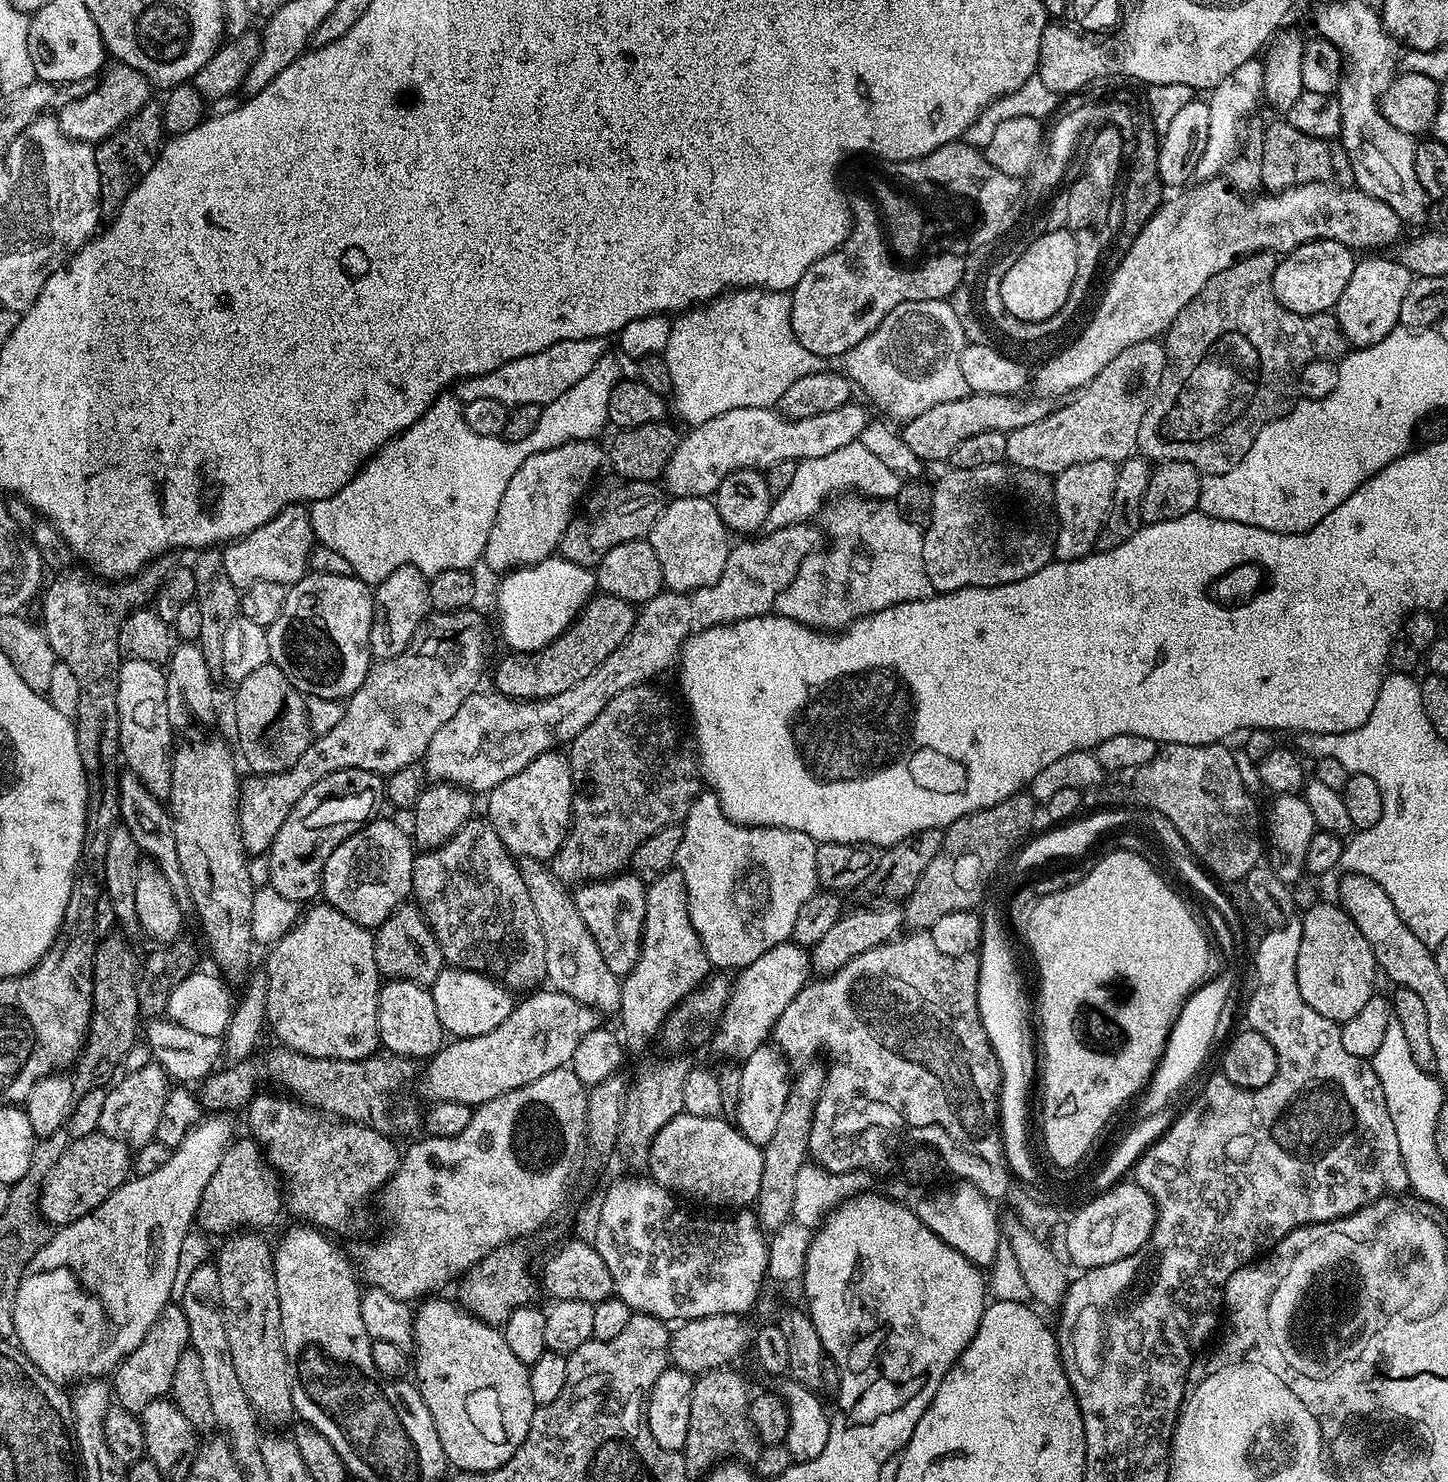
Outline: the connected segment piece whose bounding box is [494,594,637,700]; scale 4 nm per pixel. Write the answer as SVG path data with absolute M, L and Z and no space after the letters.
M593 595L580 615L572 621L572 625L545 648L540 648L537 652L509 651L508 657L496 668L495 691L501 696L509 696L511 700L545 700L562 694L562 690L570 690L570 686L578 686L582 678L590 678L590 674L594 674L594 670L602 666L602 662L606 662L606 658L610 658L610 654L614 654L614 650L618 650L618 646L622 646L628 639L633 626L636 625L636 613L637 609L622 598Z

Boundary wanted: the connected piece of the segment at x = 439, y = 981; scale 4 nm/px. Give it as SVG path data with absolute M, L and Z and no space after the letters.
M446 966L440 971L434 983L431 984L430 991L434 998L434 1010L438 1012L438 1022L444 1027L445 1033L452 1038L488 1034L496 1026L506 1021L514 1007L513 993L505 988L500 981L485 976L483 972L471 972L465 968Z

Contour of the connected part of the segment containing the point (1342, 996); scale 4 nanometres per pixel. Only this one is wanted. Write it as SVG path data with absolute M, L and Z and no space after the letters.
M1336 902L1312 904L1299 919L1302 922L1302 946L1298 946L1296 973L1298 974L1298 990L1302 990L1302 998L1314 1010L1318 1010L1322 1018L1330 1018L1337 1022L1354 1018L1354 1014L1358 1014L1358 1010L1362 1010L1362 1006L1366 1006L1366 1002L1370 1002L1370 998L1377 991L1378 969L1374 950L1370 950L1370 942L1362 938L1362 930L1358 930L1350 914Z

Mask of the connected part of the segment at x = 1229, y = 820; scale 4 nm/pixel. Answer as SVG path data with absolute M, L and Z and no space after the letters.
M1224 742L1198 746L1163 745L1154 754L1154 758L1146 762L1146 766L1136 769L1134 779L1141 798L1153 808L1153 813L1156 816L1165 816L1173 824L1174 830L1185 840L1187 851L1217 881L1243 882L1246 874L1250 874L1250 870L1254 870L1261 863L1266 852L1266 840L1262 835L1262 812L1260 816L1255 798L1248 793L1248 788L1244 785L1240 764L1228 746Z

